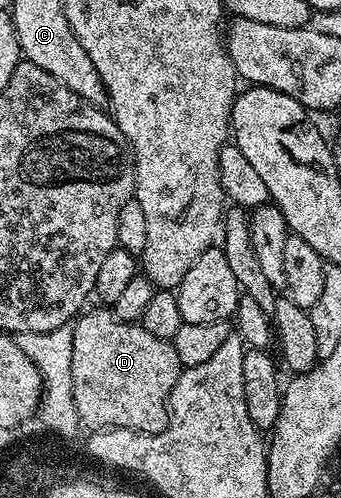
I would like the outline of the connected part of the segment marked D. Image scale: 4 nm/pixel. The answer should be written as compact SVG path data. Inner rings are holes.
M102 306L97 307L98 308L94 309L91 307L89 310L83 311L72 324L74 329L74 333L72 334L72 394L76 398L76 410L78 411L79 421L81 421L85 427L87 424L87 429L90 430L128 428L132 432L163 432L166 428L168 418L170 417L170 395L184 367L176 354L173 343L162 338L155 338L152 334L148 334L148 330L144 330L141 323L121 320L119 316L114 315L113 311L107 310Z

